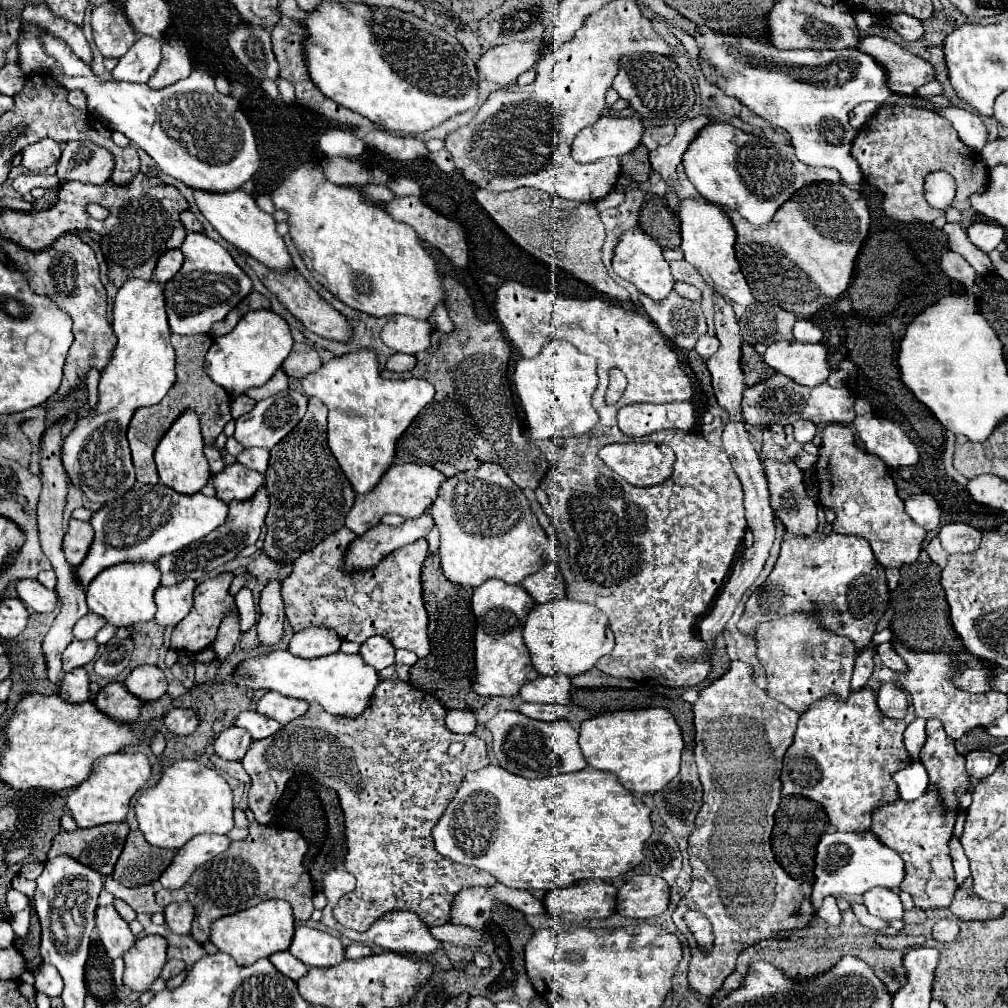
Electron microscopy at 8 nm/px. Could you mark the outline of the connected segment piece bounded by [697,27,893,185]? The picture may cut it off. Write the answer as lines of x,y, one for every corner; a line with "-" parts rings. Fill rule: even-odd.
699,27
699,31
701,35
697,37
697,45
701,47
701,69
703,69
703,75
711,83
719,85
727,95
737,97
745,107
761,115
765,121
777,127
783,127
791,135
793,147
797,149
795,151
797,159
813,167
837,169
845,185
861,183
859,165
851,157
851,141
855,139
857,131
849,125
849,111
863,101
883,103
885,99
893,95
893,91
887,87
885,69
877,61
873,61
871,55
863,55
863,51
855,47
853,49
847,47
841,51
829,51
829,49
785,51
785,49
777,49
769,43
761,43
755,39
719,35
719,33
709,31
707,27

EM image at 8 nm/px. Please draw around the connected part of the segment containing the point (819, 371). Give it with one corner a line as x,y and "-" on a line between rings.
775,341
763,353
763,361
777,373
809,387
825,383
831,373
827,351
821,343

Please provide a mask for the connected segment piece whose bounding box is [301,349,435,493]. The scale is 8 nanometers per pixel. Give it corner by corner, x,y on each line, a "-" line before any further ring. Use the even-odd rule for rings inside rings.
371,349
331,359
319,371
303,377
301,383
307,397
317,397
329,407
327,441
355,493
369,493
379,483
393,465
397,439
435,395
433,385
425,379
381,379
377,355

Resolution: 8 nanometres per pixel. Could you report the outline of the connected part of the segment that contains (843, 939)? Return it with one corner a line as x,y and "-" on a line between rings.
853,909
843,911
841,915
843,915
843,921
841,921
839,927
831,927
823,919
815,917
813,923
809,923
809,927
805,927
803,931
795,931
793,935
781,937
781,939
777,939
777,937
763,939
763,943
745,949
737,959
737,967
735,967
733,975
729,975
729,979
725,979
721,991
733,991
741,985
741,979
743,979
741,975
745,975
749,971
749,961
751,959
765,959
765,961
773,963
775,967
785,969
793,977
797,977
797,975
799,977
811,977
811,975
817,975
817,973
823,973
823,971
831,969
841,955
855,955
855,957
863,959
875,971
877,977
887,977
887,971
895,971
899,975
901,967
903,967
901,957
905,955
905,951
891,951
891,949
879,947
875,943
873,931
863,927
857,921

